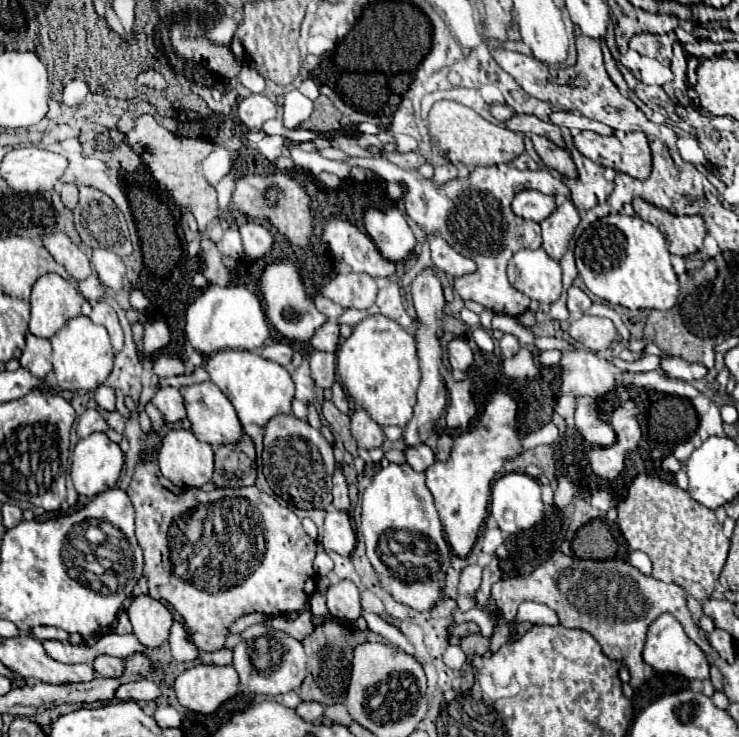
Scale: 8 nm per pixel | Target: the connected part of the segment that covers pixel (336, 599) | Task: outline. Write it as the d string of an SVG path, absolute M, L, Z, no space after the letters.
M342 580L338 584L332 584L326 596L328 596L328 610L334 618L348 622L356 622L360 618L360 596L358 588L352 582Z

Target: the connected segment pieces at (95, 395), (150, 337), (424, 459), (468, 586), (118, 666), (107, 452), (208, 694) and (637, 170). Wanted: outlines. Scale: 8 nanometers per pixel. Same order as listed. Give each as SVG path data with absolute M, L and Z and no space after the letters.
M106 384L98 386L98 388L92 392L92 400L94 400L100 408L104 408L106 412L114 412L114 410L116 410L116 394L114 394L114 388L110 388L110 386L106 386Z
M152 320L144 324L144 338L142 338L142 352L146 356L152 356L160 348L164 348L170 342L170 330L164 320Z
M420 444L420 446L414 446L414 448L406 450L406 462L416 472L426 472L434 464L434 460L436 460L434 452L426 444Z
M478 564L466 566L464 572L460 574L460 584L458 584L458 608L462 612L474 608L474 594L482 582L482 568Z
M98 656L92 666L102 678L120 678L124 672L124 660L116 656Z
M90 434L82 438L72 454L70 476L74 488L82 496L96 496L116 486L124 454L106 434Z
M200 664L176 678L178 702L200 714L212 714L238 692L238 674L232 666Z
M578 132L574 134L574 146L592 162L632 178L646 180L652 172L650 146L642 132L616 132L612 136Z

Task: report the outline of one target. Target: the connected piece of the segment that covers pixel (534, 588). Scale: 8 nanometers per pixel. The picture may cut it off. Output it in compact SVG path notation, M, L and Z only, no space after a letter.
M556 552L554 558L538 566L530 576L496 582L492 586L492 598L502 610L506 622L516 616L518 606L526 600L550 606L558 614L560 624L564 628L578 628L590 632L600 642L608 658L624 660L626 668L632 674L632 688L642 686L654 674L654 668L642 662L642 646L646 642L646 630L650 622L654 622L664 612L678 618L686 634L704 648L700 632L692 622L686 604L686 590L682 590L682 586L678 584L666 584L654 580L652 576L644 576L638 568L624 560L594 562Z

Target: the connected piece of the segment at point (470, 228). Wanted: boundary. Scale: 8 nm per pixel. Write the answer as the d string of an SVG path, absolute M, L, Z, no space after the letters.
M346 158L348 166L362 166L372 170L386 182L404 184L404 206L408 216L426 232L440 234L446 238L460 254L476 260L478 270L454 280L456 292L464 300L474 300L494 314L520 316L528 310L530 298L516 290L506 276L508 260L522 248L538 248L542 244L540 224L532 220L522 220L510 210L512 198L520 190L538 190L543 194L558 196L570 192L562 178L552 176L548 170L518 170L510 164L474 168L468 178L452 180L444 186L418 174L418 170L402 170L384 158Z

